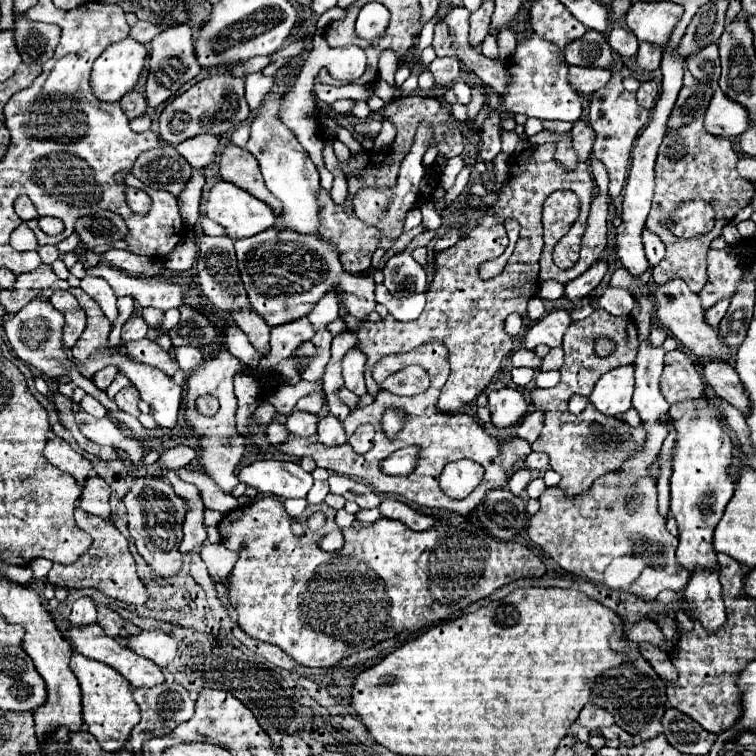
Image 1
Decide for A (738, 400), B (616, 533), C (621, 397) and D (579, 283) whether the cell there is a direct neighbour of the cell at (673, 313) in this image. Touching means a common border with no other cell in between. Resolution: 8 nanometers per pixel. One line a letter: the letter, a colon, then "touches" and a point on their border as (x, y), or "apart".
A: touches (718, 360)
B: touches (654, 306)
C: apart
D: apart

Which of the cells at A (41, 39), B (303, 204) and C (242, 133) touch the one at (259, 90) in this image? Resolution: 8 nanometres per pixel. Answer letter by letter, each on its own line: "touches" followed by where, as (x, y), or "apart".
A: apart
B: touches (266, 94)
C: apart

